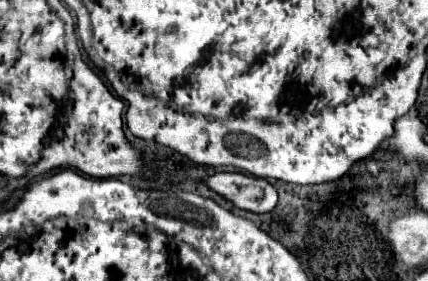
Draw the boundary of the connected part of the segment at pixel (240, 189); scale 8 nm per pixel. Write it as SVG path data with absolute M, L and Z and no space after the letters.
M218 172L202 178L202 182L242 210L262 214L272 212L278 204L278 192L270 182L242 172Z

